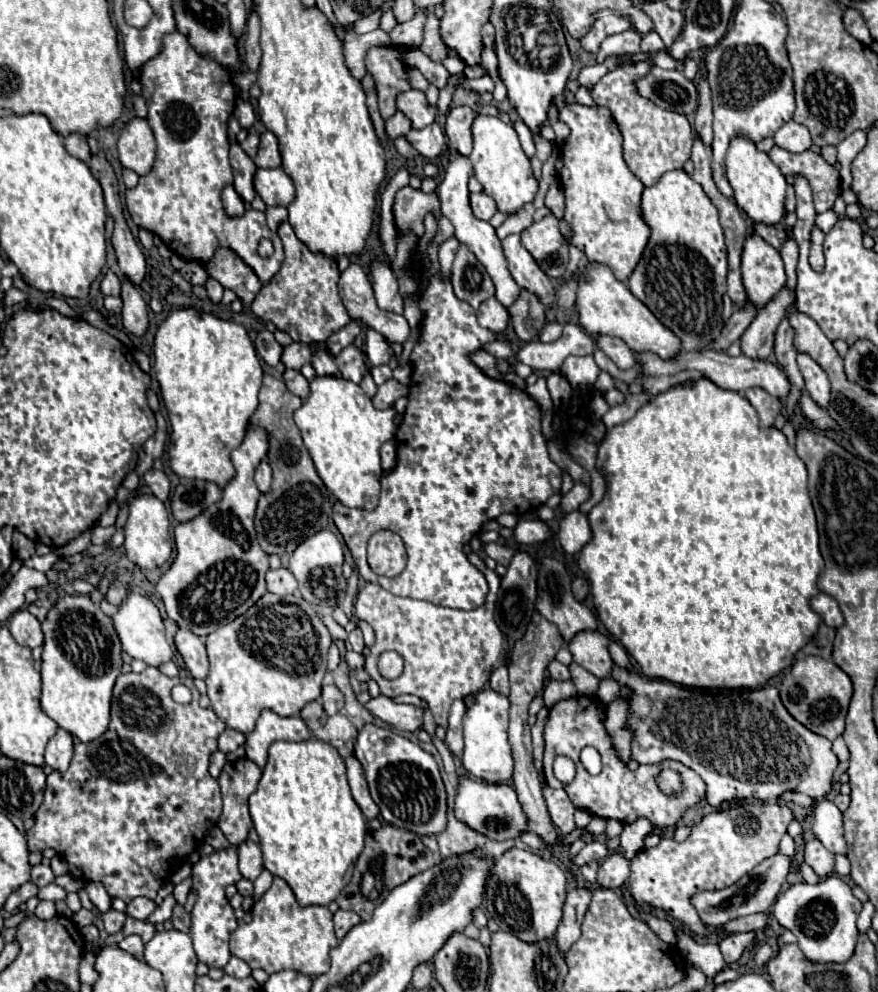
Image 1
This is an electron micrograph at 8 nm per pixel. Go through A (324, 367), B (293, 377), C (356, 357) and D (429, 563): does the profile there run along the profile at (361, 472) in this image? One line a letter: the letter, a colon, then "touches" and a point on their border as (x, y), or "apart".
A: touches (328, 376)
B: touches (309, 392)
C: touches (350, 380)
D: touches (362, 508)

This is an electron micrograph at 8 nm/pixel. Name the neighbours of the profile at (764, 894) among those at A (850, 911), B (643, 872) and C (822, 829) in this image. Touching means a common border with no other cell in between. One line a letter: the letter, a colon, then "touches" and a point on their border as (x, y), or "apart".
A: touches (775, 899)
B: touches (720, 888)
C: apart

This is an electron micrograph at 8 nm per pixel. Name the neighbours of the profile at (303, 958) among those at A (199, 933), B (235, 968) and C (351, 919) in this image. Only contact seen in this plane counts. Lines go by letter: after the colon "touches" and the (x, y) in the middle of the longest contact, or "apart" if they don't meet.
A: touches (229, 939)
B: touches (243, 960)
C: touches (334, 928)

